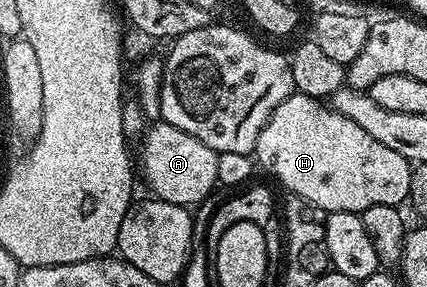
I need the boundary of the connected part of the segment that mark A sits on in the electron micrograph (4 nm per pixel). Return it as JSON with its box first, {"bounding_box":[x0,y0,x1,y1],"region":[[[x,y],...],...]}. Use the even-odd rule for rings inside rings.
{"bounding_box":[138,119,218,207],"region":[[[163,119],[157,120],[153,125],[156,126],[153,129],[151,126],[139,142],[141,145],[138,173],[139,176],[140,173],[144,176],[144,181],[148,184],[148,193],[153,198],[160,198],[166,203],[185,207],[195,207],[213,196],[212,188],[217,188],[218,185],[216,152],[206,147],[206,143],[194,139],[194,135],[186,135],[186,131],[166,123]]]}

